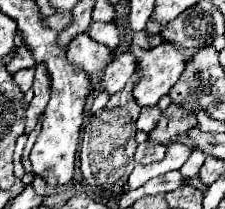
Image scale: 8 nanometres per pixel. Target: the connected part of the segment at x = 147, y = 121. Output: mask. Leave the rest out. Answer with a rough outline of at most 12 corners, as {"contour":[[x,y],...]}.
{"contour":[[142,107],[138,131],[150,133],[160,119],[158,107]]}

